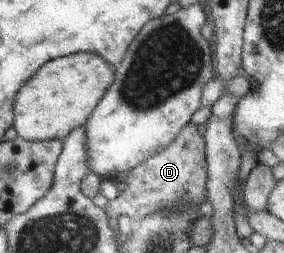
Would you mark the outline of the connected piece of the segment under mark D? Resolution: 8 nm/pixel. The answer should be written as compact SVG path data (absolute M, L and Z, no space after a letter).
M192 122L176 136L176 140L160 152L132 168L126 180L126 189L103 209L111 222L120 216L130 219L132 226L138 226L148 214L162 208L178 208L178 204L194 204L196 208L207 200L207 153L205 141Z

